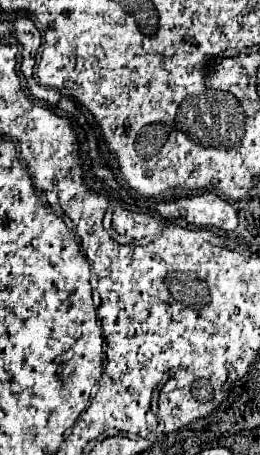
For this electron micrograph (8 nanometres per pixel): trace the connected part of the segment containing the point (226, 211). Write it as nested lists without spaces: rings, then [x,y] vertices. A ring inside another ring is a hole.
[[[215,193],[179,197],[177,207],[185,213],[185,221],[197,227],[219,227],[233,231],[237,227],[237,211]]]

